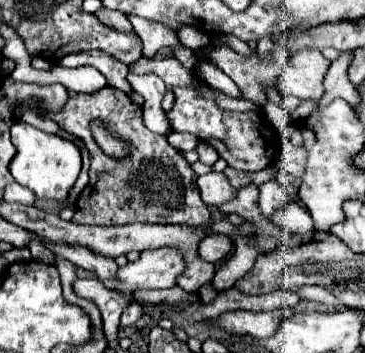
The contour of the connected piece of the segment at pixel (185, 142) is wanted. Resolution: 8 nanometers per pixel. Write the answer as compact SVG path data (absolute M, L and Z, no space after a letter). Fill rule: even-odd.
M169 133L169 143L181 151L193 151L197 145L199 145L199 139L191 133Z

